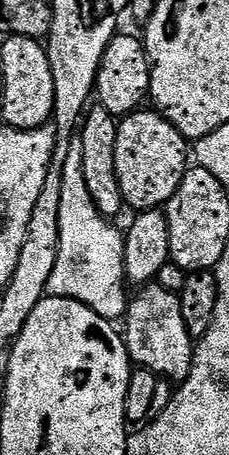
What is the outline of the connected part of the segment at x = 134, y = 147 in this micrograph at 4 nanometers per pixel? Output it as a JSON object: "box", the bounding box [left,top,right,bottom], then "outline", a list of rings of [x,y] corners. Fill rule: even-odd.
{"box":[117,111,189,211],"outline":[[[158,111],[143,112],[128,113],[119,121],[119,130],[117,131],[117,183],[121,183],[121,195],[124,202],[130,208],[132,205],[132,210],[135,211],[166,206],[189,168],[189,162],[187,162],[187,157],[189,161],[189,142],[187,138],[182,137],[177,131],[177,127],[173,127],[173,123],[169,123],[162,113]]]}

